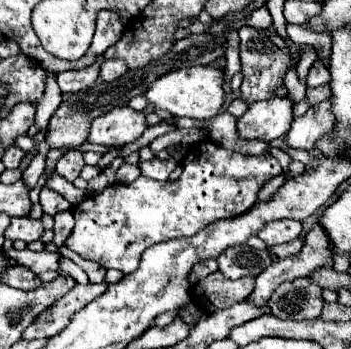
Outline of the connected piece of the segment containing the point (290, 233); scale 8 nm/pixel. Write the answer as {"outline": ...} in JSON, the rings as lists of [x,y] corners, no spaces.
{"outline":[[[278,219],[274,223],[266,223],[266,227],[262,227],[258,237],[266,245],[280,245],[280,243],[288,243],[288,241],[298,239],[300,231],[302,231],[302,223],[300,221]]]}

